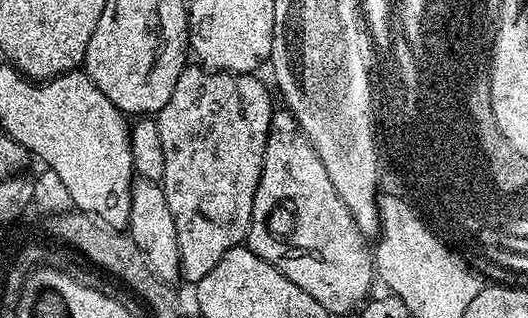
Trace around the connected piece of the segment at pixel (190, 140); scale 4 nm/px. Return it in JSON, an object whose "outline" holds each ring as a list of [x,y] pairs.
{"outline":[[[190,64],[180,72],[180,80],[176,80],[176,89],[168,104],[158,111],[156,121],[160,128],[160,144],[164,148],[164,176],[160,185],[168,200],[172,220],[176,220],[183,283],[196,284],[204,280],[204,276],[220,264],[224,252],[245,243],[275,109],[275,103],[270,103],[270,94],[258,76],[211,72],[201,65]]]}

